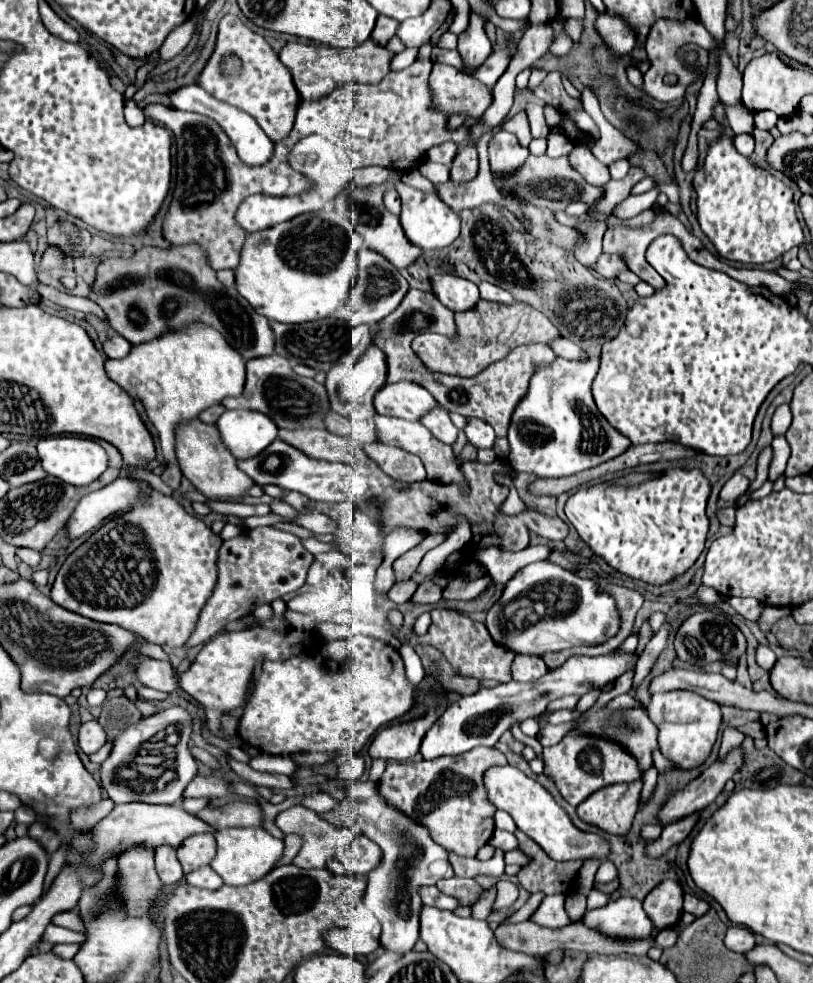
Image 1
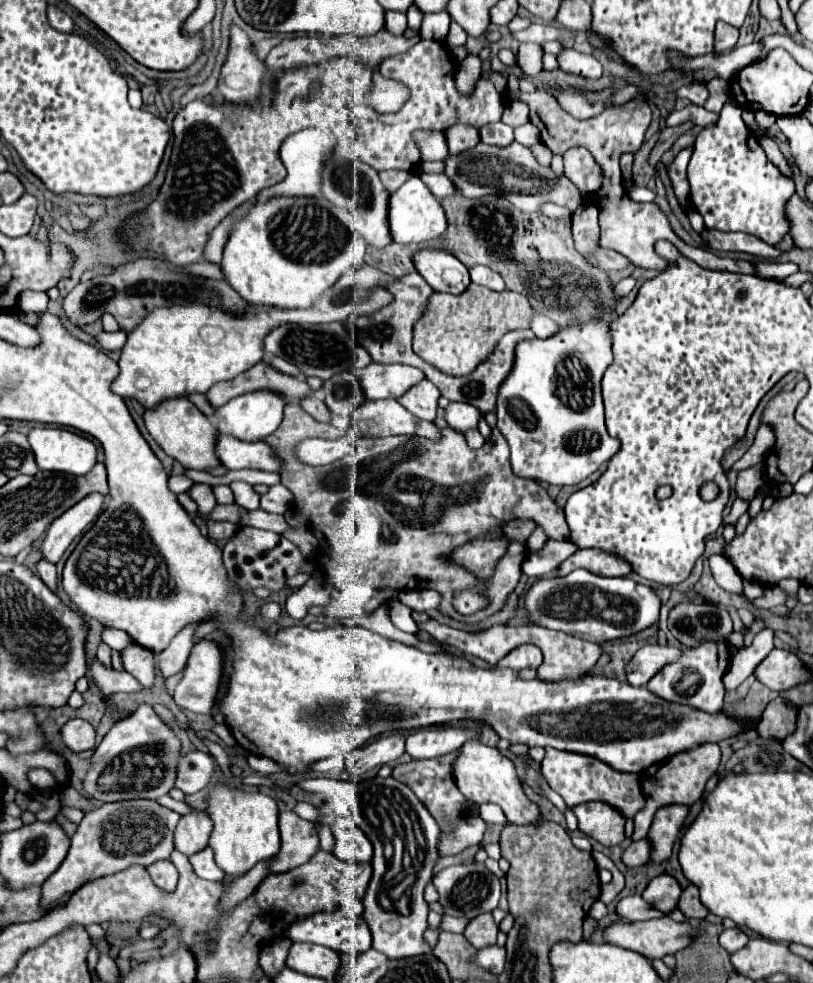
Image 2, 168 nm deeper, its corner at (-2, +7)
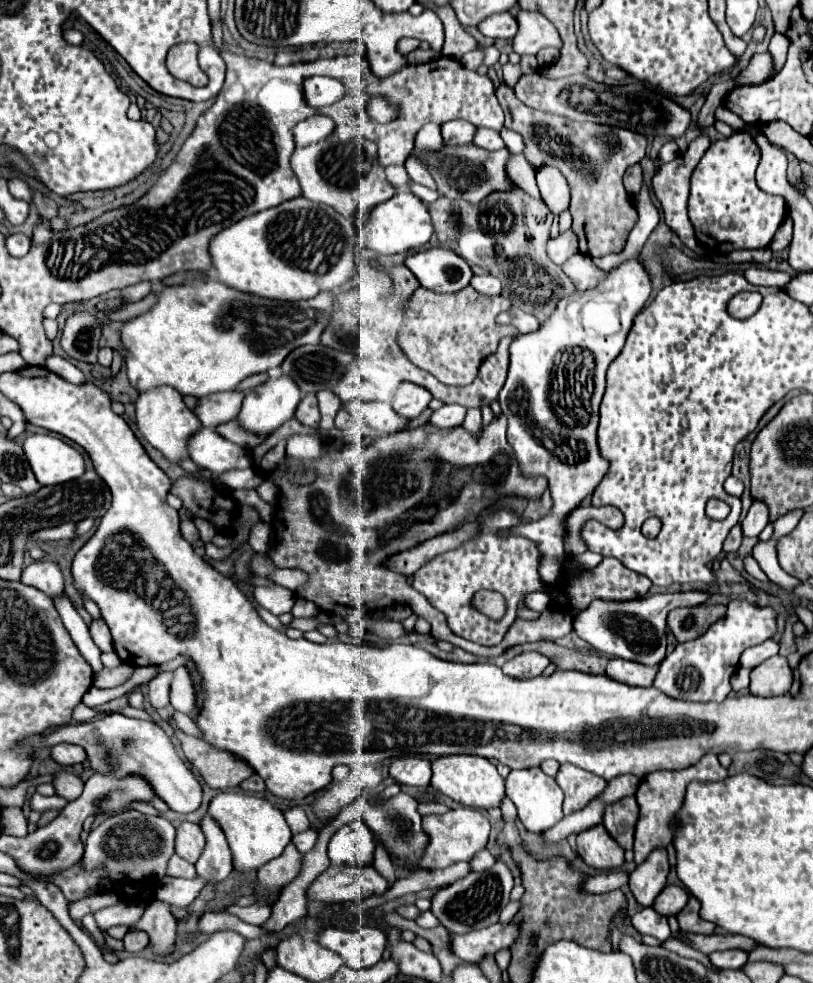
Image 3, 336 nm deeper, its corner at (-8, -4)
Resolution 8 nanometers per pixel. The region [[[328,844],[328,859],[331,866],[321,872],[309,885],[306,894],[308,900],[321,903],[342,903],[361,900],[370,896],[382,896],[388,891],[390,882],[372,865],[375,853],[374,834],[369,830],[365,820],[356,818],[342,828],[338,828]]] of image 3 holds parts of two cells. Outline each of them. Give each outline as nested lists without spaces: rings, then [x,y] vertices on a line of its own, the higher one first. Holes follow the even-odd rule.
[[[356,818],[338,828],[328,844],[331,865],[371,866],[374,860],[374,834],[365,820]]]
[[[329,866],[309,885],[308,900],[321,903],[342,903],[361,900],[370,896],[382,896],[390,882],[371,866]]]

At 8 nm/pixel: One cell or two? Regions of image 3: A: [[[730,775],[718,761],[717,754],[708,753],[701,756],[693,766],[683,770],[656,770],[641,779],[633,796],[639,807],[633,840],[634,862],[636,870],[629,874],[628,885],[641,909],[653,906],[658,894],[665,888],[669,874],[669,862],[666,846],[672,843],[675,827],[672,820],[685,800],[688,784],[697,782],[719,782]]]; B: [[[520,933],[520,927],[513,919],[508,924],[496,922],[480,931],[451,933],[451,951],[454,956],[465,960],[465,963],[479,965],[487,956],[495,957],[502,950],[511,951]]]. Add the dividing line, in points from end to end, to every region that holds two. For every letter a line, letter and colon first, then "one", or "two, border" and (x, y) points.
A: two, border (665, 849), (656, 848), (637, 865)
B: one

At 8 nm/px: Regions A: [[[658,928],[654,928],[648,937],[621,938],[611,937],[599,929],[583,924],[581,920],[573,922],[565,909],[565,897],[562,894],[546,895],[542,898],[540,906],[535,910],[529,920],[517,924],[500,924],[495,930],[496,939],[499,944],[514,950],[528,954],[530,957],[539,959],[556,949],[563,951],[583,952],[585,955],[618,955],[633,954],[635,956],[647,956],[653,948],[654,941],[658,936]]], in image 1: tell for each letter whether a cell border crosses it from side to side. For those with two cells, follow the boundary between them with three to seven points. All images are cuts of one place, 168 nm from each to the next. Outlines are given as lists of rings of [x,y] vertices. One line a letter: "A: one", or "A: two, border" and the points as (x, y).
A: two, border (528, 921), (553, 928), (562, 927), (574, 922)

